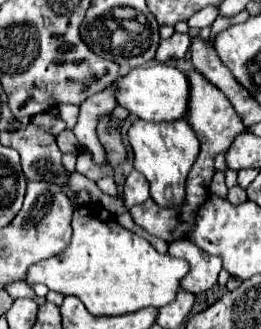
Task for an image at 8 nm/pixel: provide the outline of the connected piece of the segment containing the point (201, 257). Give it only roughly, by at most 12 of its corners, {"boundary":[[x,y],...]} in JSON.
{"boundary":[[177,239],[169,255],[191,269],[181,287],[205,293],[217,283],[221,257],[201,251],[191,239]]}

